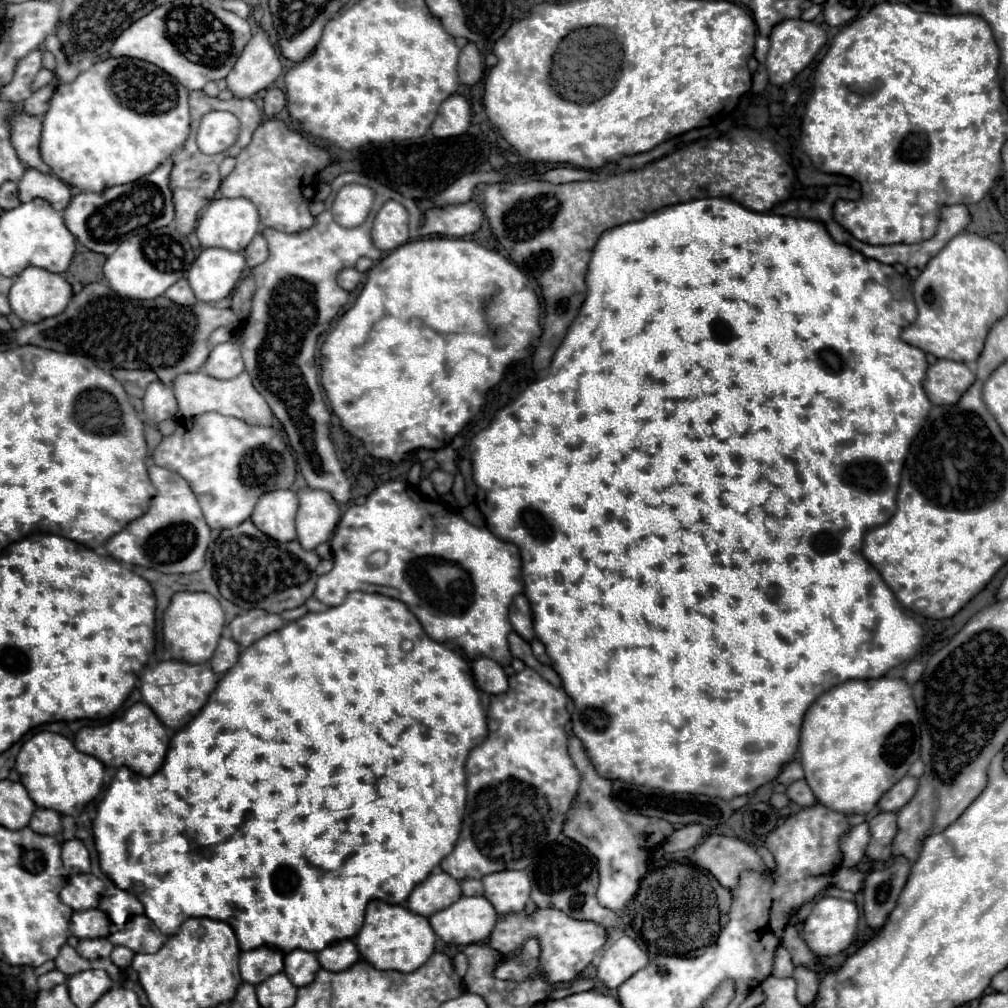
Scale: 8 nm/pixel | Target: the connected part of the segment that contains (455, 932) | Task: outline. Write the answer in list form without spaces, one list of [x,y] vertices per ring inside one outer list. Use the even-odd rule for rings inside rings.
[[[461,896],[447,910],[439,910],[429,918],[435,934],[457,946],[477,944],[489,938],[497,920],[497,912],[483,896]]]

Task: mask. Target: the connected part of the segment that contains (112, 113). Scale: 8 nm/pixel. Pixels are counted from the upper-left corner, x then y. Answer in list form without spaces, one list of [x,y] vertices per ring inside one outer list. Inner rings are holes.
[[[107,58],[93,64],[91,70],[79,74],[73,82],[57,86],[43,118],[39,150],[51,172],[69,186],[75,186],[81,192],[103,192],[117,184],[135,182],[163,164],[173,150],[187,140],[189,122],[189,92],[171,78],[171,74],[137,58]]]

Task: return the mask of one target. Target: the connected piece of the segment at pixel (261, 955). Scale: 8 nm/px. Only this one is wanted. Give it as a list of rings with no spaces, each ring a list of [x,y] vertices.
[[[267,946],[249,950],[249,952],[241,952],[239,970],[241,970],[243,982],[249,982],[255,986],[267,980],[271,974],[283,972],[283,954]]]

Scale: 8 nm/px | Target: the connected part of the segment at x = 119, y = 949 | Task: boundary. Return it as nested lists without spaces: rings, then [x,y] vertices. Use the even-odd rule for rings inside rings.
[[[115,946],[111,952],[111,962],[117,964],[119,968],[129,968],[133,962],[133,956],[135,956],[133,950],[129,950],[125,946]]]

